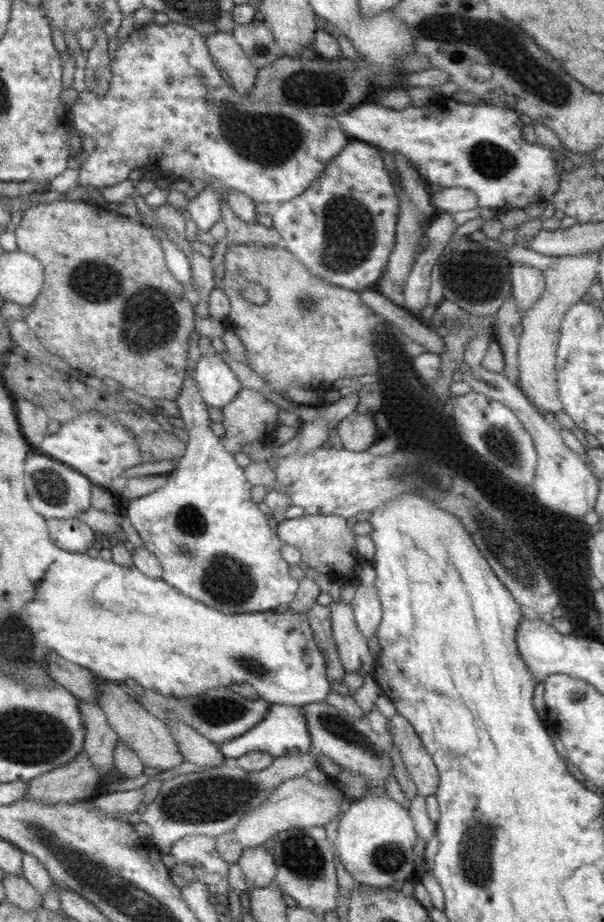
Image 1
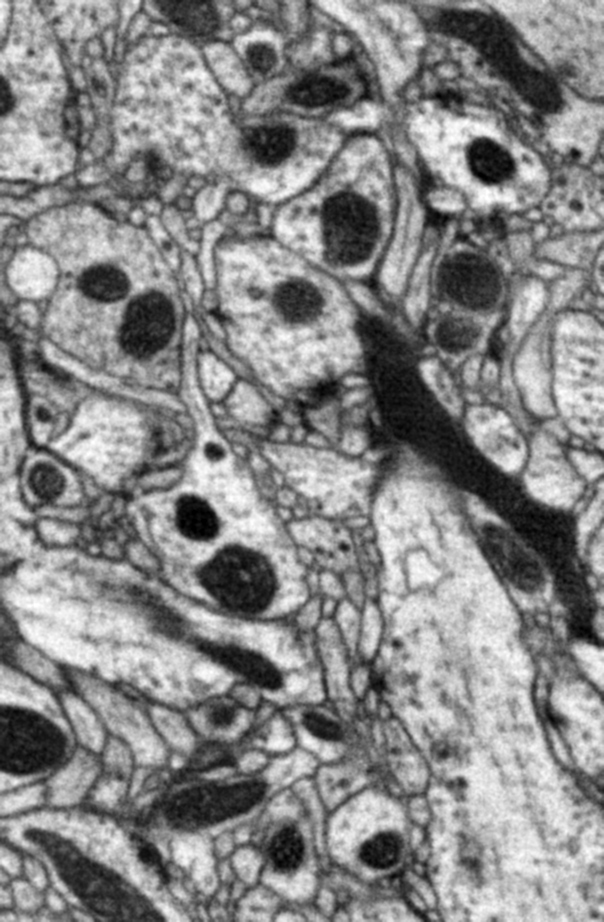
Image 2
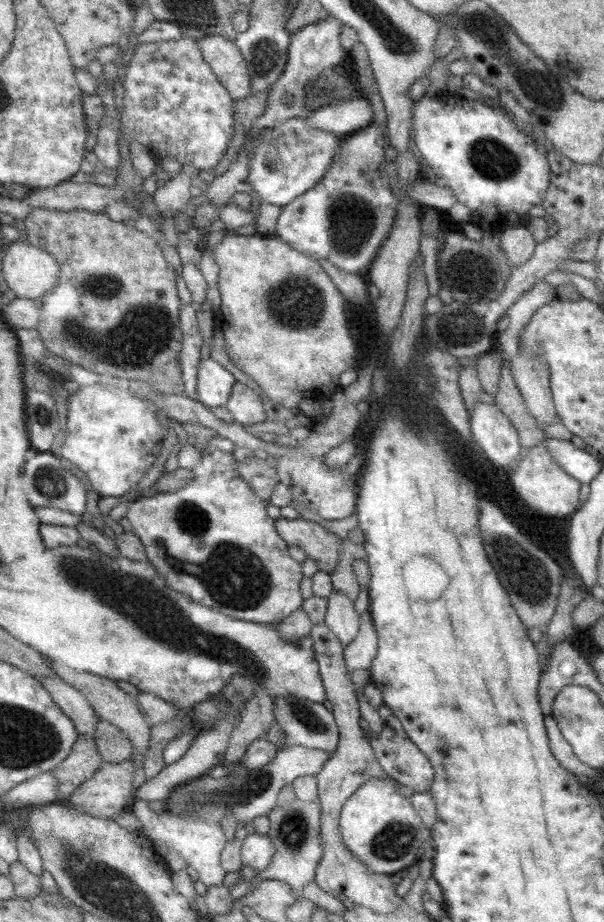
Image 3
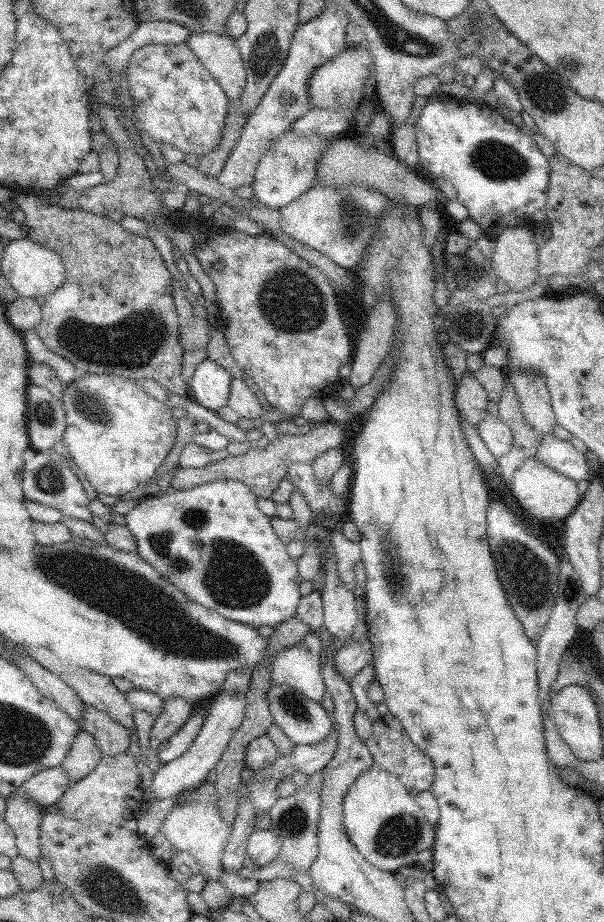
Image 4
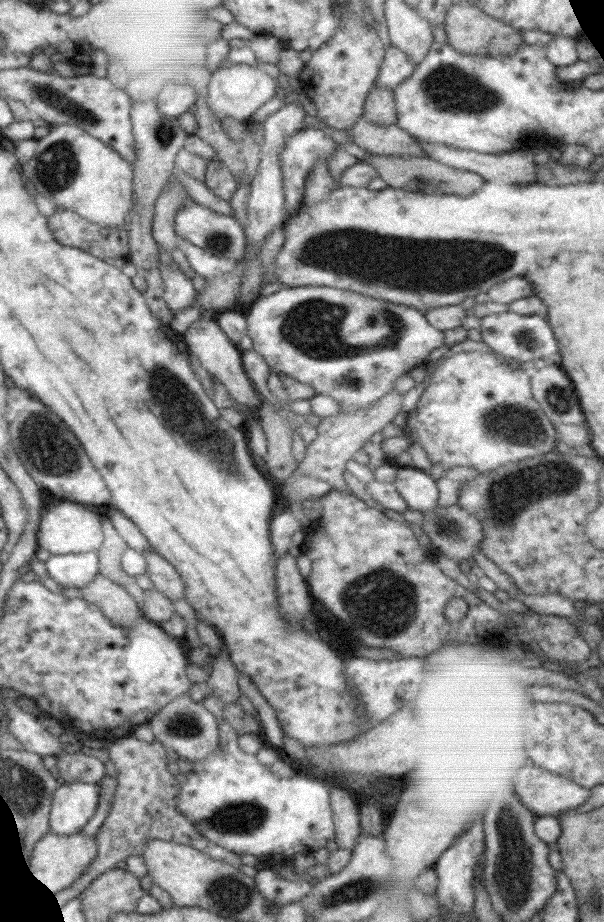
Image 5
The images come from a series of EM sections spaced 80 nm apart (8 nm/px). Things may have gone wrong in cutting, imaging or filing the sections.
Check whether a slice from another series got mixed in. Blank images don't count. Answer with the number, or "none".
none

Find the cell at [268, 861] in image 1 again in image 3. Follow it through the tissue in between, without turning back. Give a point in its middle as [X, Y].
[257, 851]

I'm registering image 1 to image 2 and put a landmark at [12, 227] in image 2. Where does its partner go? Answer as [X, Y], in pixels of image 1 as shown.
[3, 225]

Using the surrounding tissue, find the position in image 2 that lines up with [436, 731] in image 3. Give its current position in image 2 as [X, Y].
[433, 730]

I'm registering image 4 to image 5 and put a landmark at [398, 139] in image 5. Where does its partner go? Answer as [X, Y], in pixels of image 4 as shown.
[81, 714]

